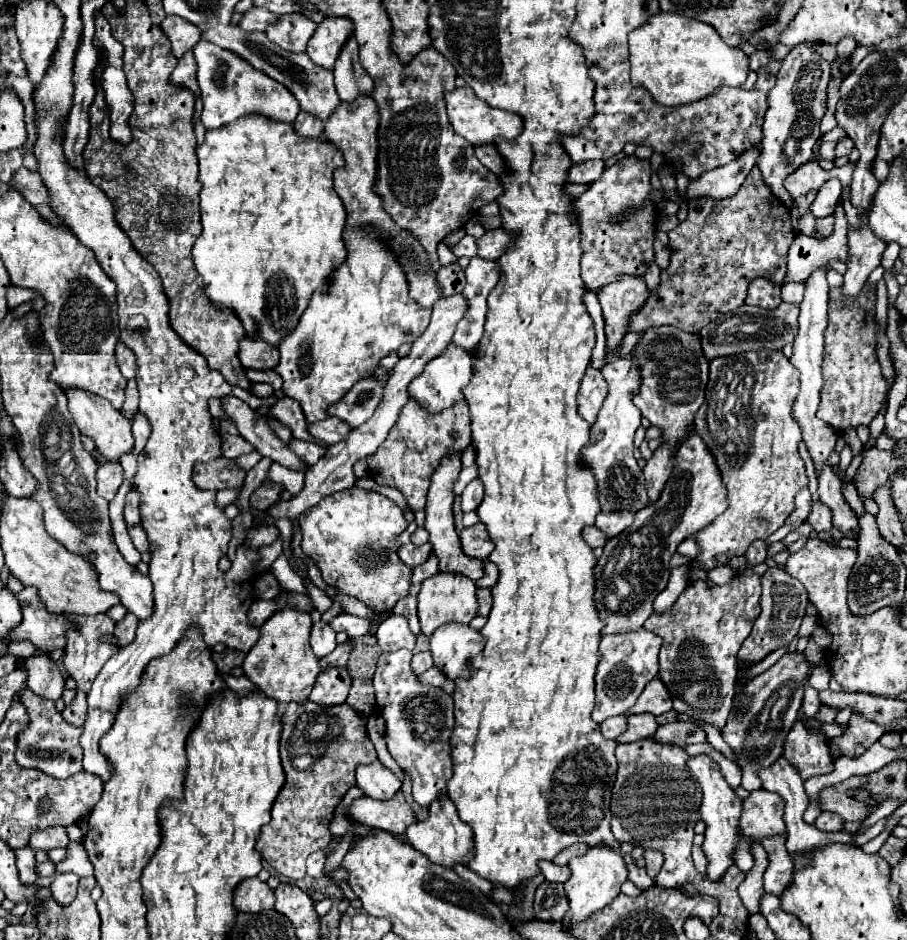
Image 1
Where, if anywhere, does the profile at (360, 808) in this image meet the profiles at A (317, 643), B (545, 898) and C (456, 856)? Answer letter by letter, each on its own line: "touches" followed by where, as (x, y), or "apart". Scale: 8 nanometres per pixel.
A: apart
B: apart
C: touches (408, 825)

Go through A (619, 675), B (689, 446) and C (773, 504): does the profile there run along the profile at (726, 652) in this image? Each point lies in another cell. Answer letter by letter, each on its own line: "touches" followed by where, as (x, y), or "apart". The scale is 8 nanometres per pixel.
A: touches (660, 647)
B: touches (646, 619)
C: touches (751, 542)

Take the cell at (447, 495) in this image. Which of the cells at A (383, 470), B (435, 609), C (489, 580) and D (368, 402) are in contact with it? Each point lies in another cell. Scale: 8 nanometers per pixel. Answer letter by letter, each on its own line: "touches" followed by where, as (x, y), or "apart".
A: touches (433, 472)
B: touches (459, 573)
C: touches (483, 571)
D: apart

